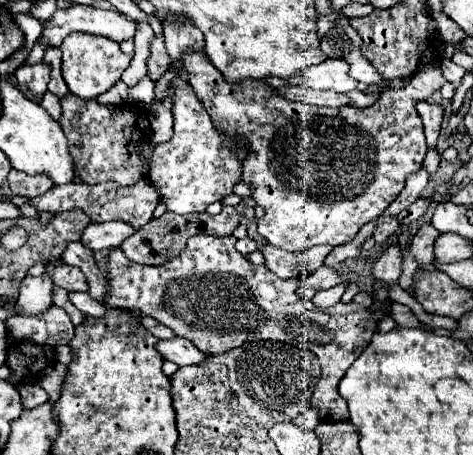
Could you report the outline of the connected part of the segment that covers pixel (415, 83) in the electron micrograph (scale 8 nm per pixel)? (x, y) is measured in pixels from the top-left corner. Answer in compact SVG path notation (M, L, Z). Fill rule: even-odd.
M186 50L180 64L182 70L188 72L188 82L210 114L212 124L220 128L220 132L224 130L234 138L238 134L248 142L248 156L242 162L242 182L252 188L256 204L266 210L266 216L258 220L258 232L272 246L288 252L302 252L318 244L346 244L354 240L364 224L376 220L398 198L406 176L422 168L428 150L416 104L428 100L446 82L438 66L424 66L412 76L404 90L384 90L374 106L320 108L288 100L266 82L244 80L240 84L228 84L202 50Z

